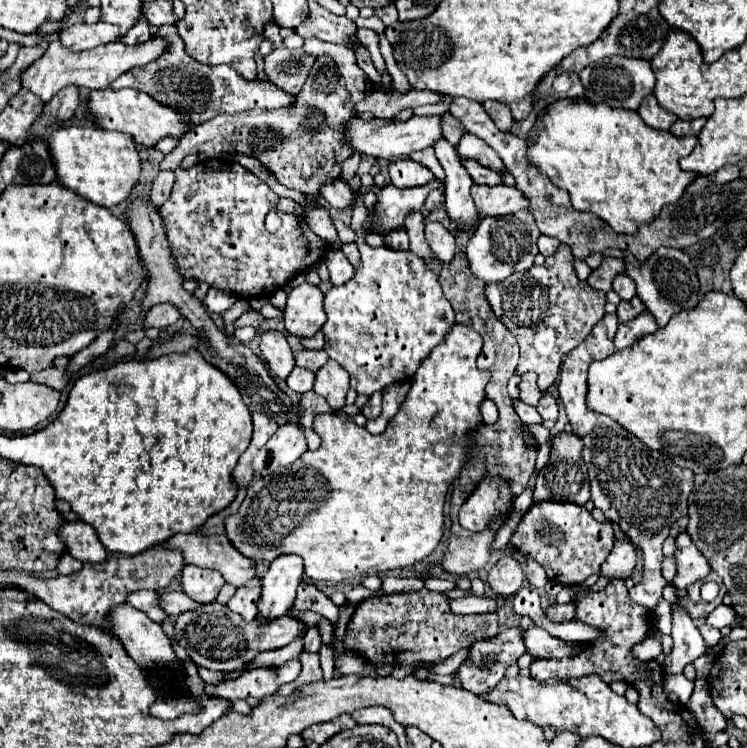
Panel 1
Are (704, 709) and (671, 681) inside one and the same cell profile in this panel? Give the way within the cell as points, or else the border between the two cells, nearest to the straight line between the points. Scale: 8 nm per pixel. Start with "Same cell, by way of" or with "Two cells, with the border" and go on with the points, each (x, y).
Two cells, with the border (685, 705), (687, 704), (689, 698), (691, 698), (691, 694), (693, 693), (694, 681)

